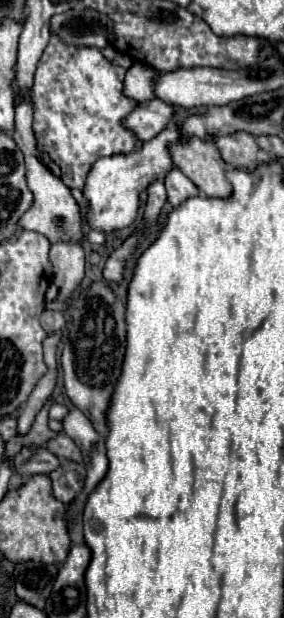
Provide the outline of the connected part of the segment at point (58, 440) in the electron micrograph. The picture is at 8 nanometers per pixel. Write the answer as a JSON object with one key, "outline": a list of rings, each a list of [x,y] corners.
{"outline":[[[58,434],[56,438],[48,440],[46,448],[48,448],[52,454],[56,454],[58,458],[66,458],[66,460],[72,460],[72,462],[82,462],[82,452],[80,452],[80,448],[78,448],[76,442],[74,442],[70,436],[66,436],[66,434]]]}

